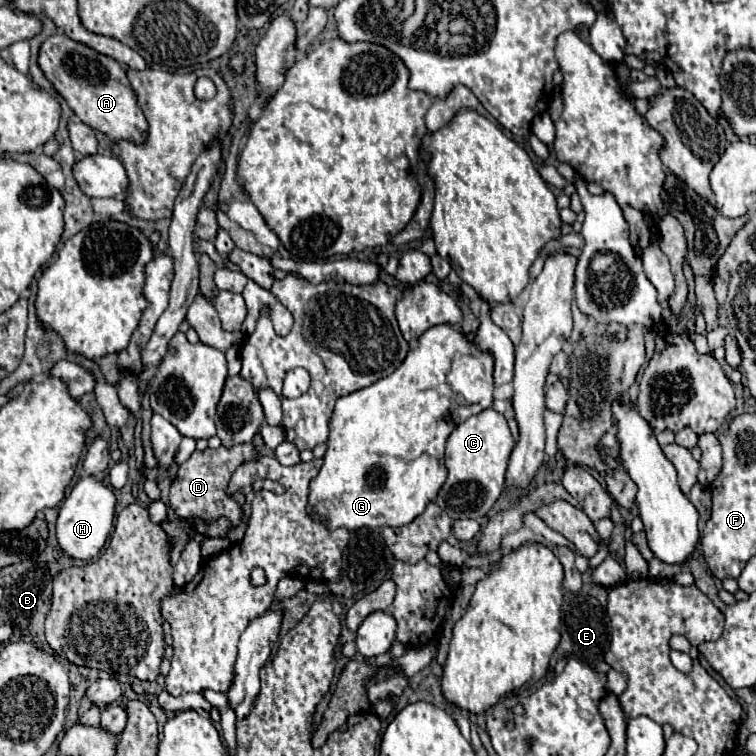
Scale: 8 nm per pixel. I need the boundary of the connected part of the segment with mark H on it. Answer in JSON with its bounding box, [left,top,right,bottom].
[57,477,115,561]

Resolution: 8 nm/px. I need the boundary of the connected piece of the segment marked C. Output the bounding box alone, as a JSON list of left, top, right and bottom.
[435,409,515,519]

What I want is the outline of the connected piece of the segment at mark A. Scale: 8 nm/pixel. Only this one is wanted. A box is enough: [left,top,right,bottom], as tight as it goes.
[39,33,149,145]

